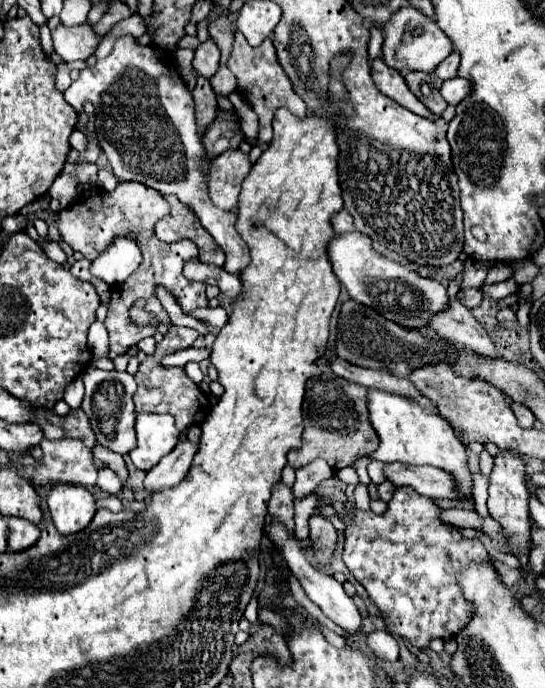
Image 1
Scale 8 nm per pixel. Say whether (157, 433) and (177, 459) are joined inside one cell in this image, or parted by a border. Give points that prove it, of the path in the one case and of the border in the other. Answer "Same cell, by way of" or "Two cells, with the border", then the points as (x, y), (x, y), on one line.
Two cells, with the border (147, 472), (155, 467), (157, 463), (160, 463), (161, 459), (168, 455), (177, 446), (179, 441)

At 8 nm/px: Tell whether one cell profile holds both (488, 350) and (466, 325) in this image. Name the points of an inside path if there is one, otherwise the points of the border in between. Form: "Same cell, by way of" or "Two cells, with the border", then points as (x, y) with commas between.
Same cell, by way of (476, 337)

